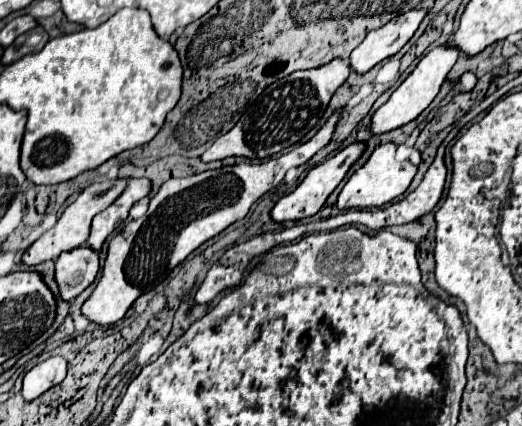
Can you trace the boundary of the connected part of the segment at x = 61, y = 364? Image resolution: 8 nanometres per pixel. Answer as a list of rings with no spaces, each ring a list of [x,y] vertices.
[[[61,356],[47,358],[45,362],[33,366],[25,376],[23,376],[23,390],[21,396],[31,402],[39,398],[43,392],[47,392],[51,386],[59,384],[65,378],[67,370],[67,360]]]

